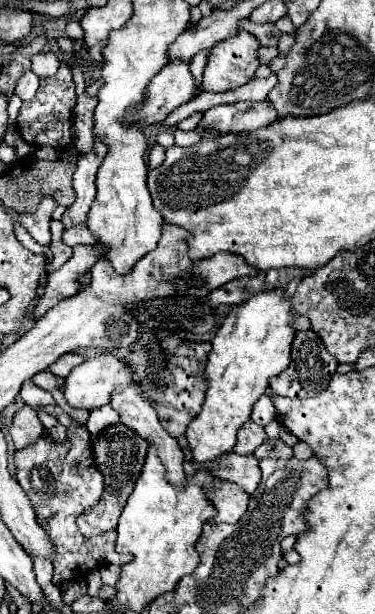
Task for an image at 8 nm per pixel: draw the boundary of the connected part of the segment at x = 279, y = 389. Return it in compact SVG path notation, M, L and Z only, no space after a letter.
M313 329L297 331L293 345L291 345L291 365L269 381L269 389L273 395L283 395L283 397L293 397L293 393L297 395L297 399L313 397L329 385L329 381L335 373L335 367L337 367L335 357L325 349L323 341L315 335Z

